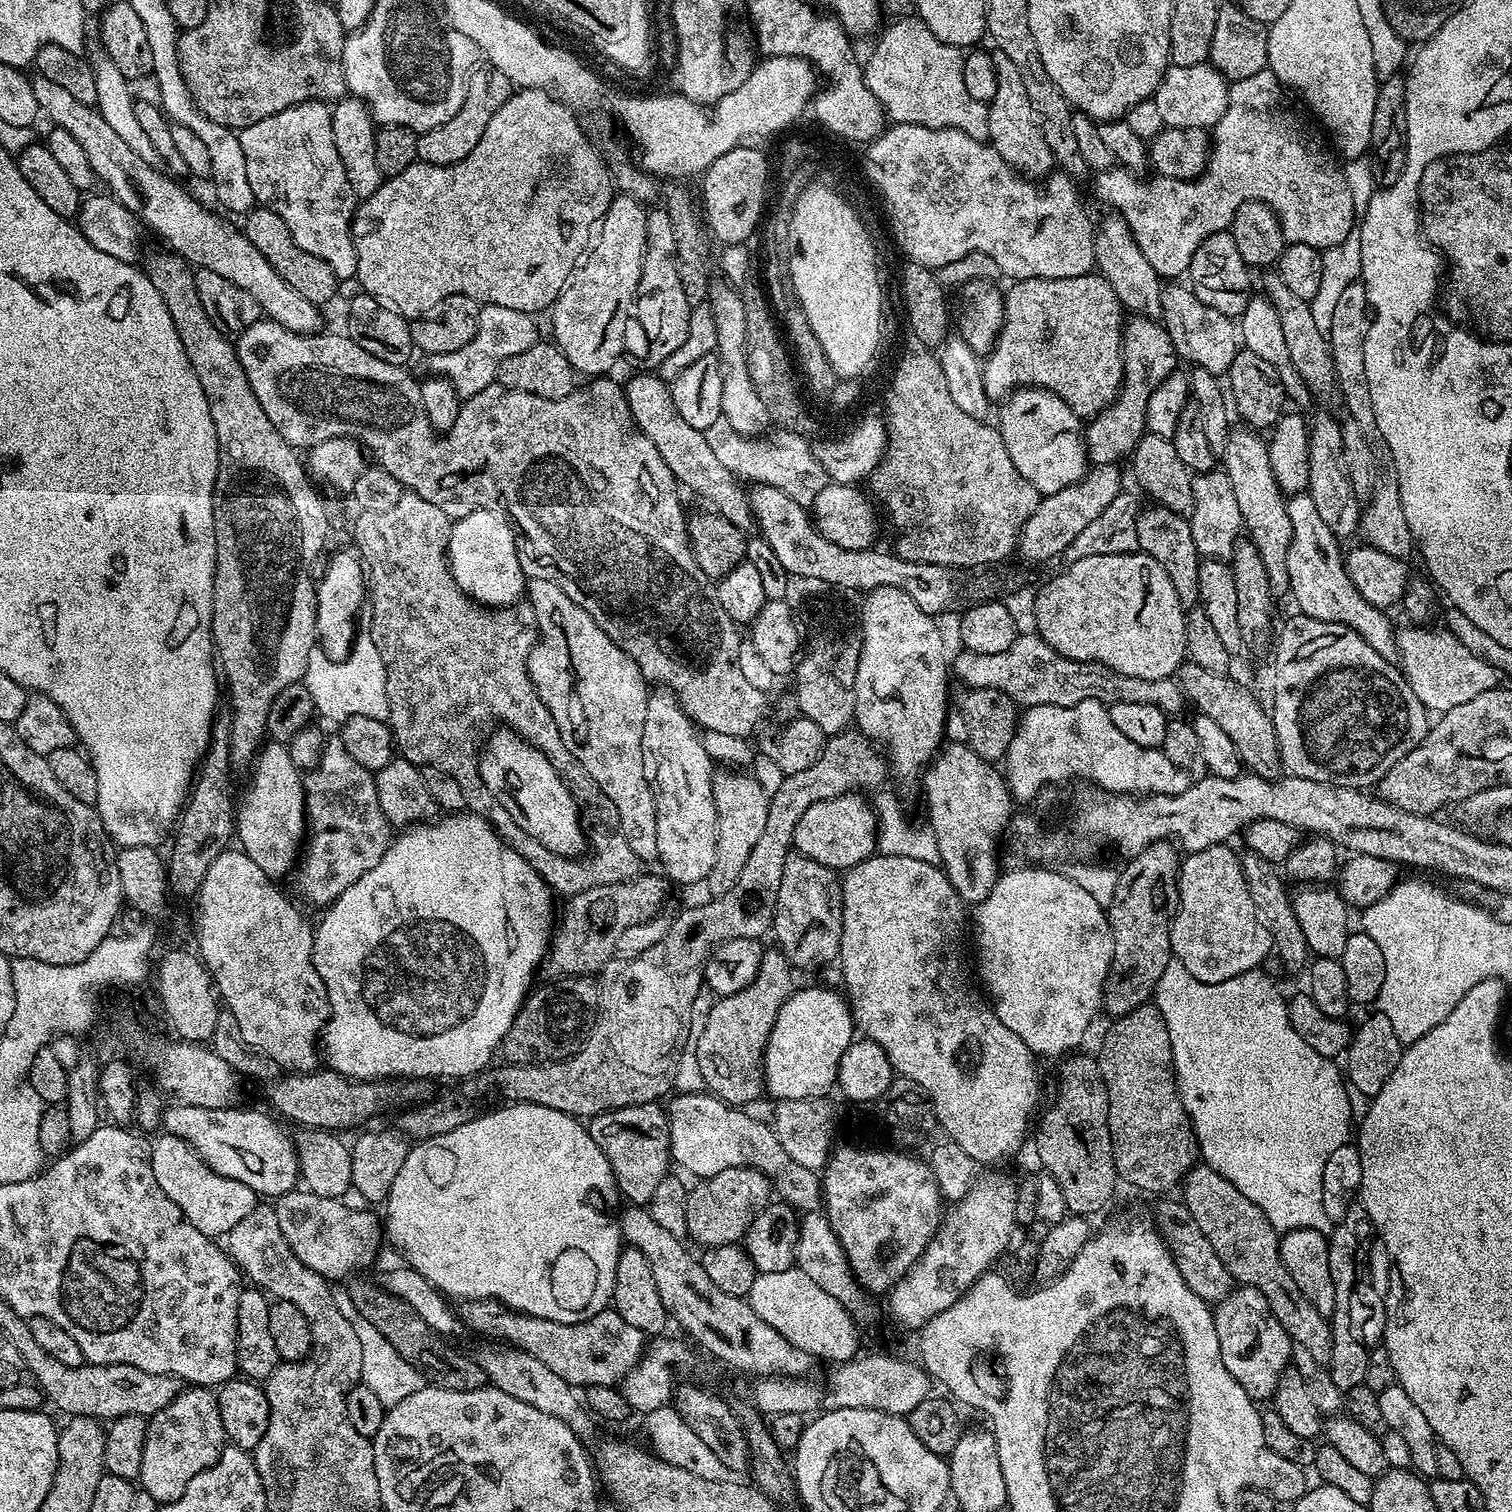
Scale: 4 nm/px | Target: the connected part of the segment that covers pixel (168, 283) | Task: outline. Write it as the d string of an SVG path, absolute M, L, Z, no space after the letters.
M171 250L156 252L148 260L146 271L150 282L154 282L158 294L162 294L162 302L166 302L166 310L170 310L170 318L174 318L174 330L178 330L178 338L182 338L182 350L186 350L186 358L190 358L190 366L194 366L194 374L198 374L198 382L202 382L202 390L206 394L206 402L210 406L210 418L214 418L214 434L218 434L218 474L216 475L216 489L214 490L214 530L216 531L216 573L214 574L214 594L212 595L212 643L215 655L218 657L219 667L222 669L222 680L228 683L228 695L226 700L232 705L233 710L233 733L230 734L229 758L233 765L251 765L256 759L256 753L262 747L268 730L268 715L270 706L282 690L291 684L299 684L306 674L306 666L310 662L312 649L317 647L318 637L316 634L316 585L308 573L308 560L316 560L324 543L328 540L328 512L324 509L324 500L316 493L317 485L302 459L301 453L291 448L274 430L274 422L266 418L266 410L258 406L258 398L254 398L254 390L250 390L250 382L246 378L246 370L242 370L242 362L236 353L235 343L226 335L223 328L216 324L206 314L202 306L202 298L198 298L198 286L196 285L195 271L190 267L188 261L182 259Z

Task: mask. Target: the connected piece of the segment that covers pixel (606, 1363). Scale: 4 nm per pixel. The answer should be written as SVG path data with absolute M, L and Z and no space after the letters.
M461 1300L458 1304L461 1323L473 1328L482 1336L493 1336L493 1341L505 1342L519 1352L538 1358L545 1366L550 1366L554 1374L566 1378L577 1389L586 1390L590 1386L616 1386L634 1370L640 1355L646 1347L646 1337L642 1330L630 1326L615 1310L605 1310L586 1318L582 1322L550 1322L550 1318L538 1318L519 1312L501 1304L498 1300Z

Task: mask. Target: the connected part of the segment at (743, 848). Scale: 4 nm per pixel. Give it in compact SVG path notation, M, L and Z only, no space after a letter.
M720 770L713 775L714 800L716 806L716 853L714 866L710 870L706 887L712 896L722 896L738 882L750 850L758 843L762 830L766 827L769 795L752 774L744 770Z

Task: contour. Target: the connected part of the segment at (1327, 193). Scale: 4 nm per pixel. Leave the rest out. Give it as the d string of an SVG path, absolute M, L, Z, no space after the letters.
M1263 68L1258 74L1250 74L1250 78L1231 81L1228 86L1228 105L1226 106L1226 114L1222 114L1222 118L1210 132L1208 165L1204 168L1204 173L1201 176L1196 177L1195 180L1175 180L1174 178L1153 175L1151 177L1152 181L1148 181L1144 180L1148 178L1141 178L1137 173L1129 172L1128 169L1123 166L1113 166L1109 168L1107 172L1101 172L1095 177L1097 198L1105 200L1105 202L1112 207L1109 209L1115 210L1119 215L1123 216L1124 221L1128 223L1128 229L1132 231L1132 240L1138 242L1138 246L1142 250L1142 254L1146 254L1150 266L1154 266L1154 270L1162 278L1183 277L1190 266L1190 258L1194 258L1194 250L1198 250L1200 243L1202 243L1210 234L1225 231L1225 229L1231 225L1234 214L1238 210L1238 206L1242 206L1251 200L1262 202L1274 210L1274 214L1280 223L1280 229L1282 230L1284 239L1288 244L1314 246L1321 250L1333 248L1334 246L1338 246L1338 242L1342 242L1346 239L1346 237L1348 237L1348 235L1350 235L1357 227L1358 213L1354 206L1354 198L1350 194L1350 186L1344 177L1344 169L1341 161L1337 159L1333 149L1326 143L1325 133L1321 131L1311 119L1308 119L1309 121L1304 120L1303 114L1300 113L1299 110L1284 97L1284 95L1286 95L1284 85L1280 83L1280 79L1268 68Z

